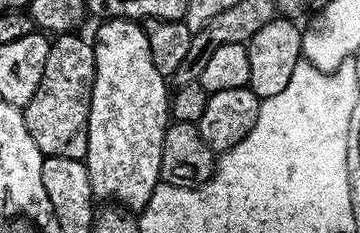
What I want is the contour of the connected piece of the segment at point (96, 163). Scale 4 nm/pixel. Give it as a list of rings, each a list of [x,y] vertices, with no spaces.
[[[114,17],[103,24],[94,36],[96,78],[88,120],[88,150],[83,162],[88,166],[93,198],[113,197],[113,202],[125,210],[143,211],[146,203],[150,203],[150,195],[161,184],[162,143],[170,124],[169,82],[154,67],[154,59],[150,59],[150,42],[139,20]]]

